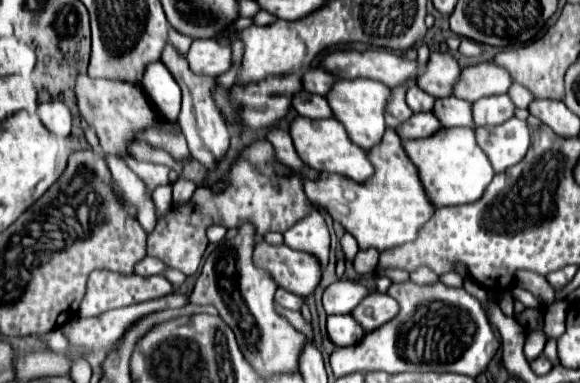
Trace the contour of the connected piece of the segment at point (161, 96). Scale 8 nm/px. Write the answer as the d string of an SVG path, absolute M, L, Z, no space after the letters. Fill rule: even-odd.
M154 61L148 63L142 79L144 91L148 93L154 107L162 113L166 119L178 119L180 113L180 87L174 81L172 73L164 67L164 63Z

